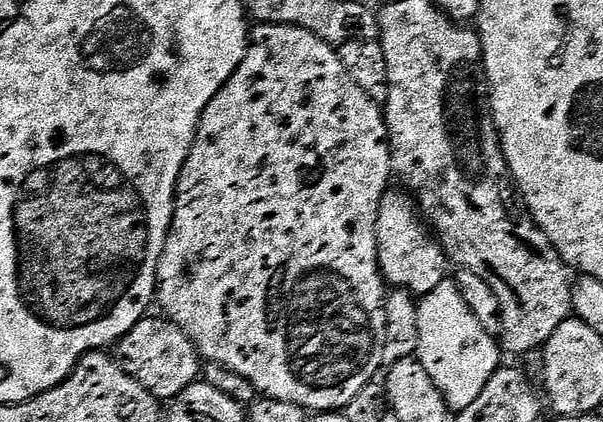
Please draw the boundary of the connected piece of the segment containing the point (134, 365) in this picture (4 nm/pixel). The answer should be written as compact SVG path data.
M154 316L143 317L136 327L132 327L132 331L125 333L113 346L112 356L115 363L125 373L132 375L132 379L136 379L136 383L144 386L153 397L173 399L199 380L204 365L198 348L190 342L189 335L179 325L161 316Z

